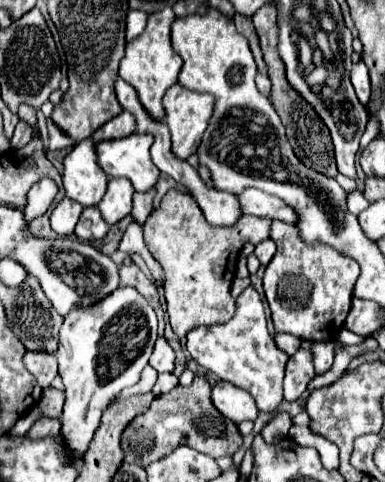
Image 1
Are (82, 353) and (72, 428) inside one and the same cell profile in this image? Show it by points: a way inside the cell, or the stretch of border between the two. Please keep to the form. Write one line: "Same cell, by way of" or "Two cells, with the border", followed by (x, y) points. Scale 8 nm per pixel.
Same cell, by way of (87, 395)

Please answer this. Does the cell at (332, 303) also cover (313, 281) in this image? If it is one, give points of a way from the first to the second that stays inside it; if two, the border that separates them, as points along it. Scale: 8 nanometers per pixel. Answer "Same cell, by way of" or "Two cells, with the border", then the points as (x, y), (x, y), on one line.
Same cell, by way of (327, 302), (320, 289)

